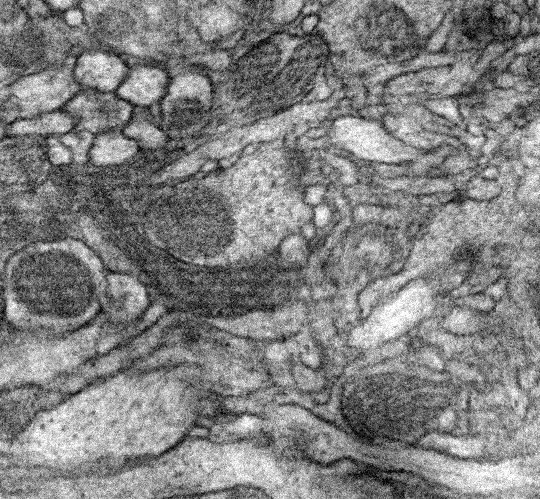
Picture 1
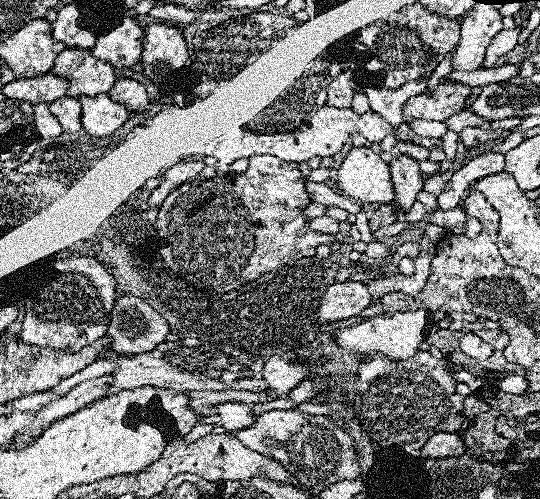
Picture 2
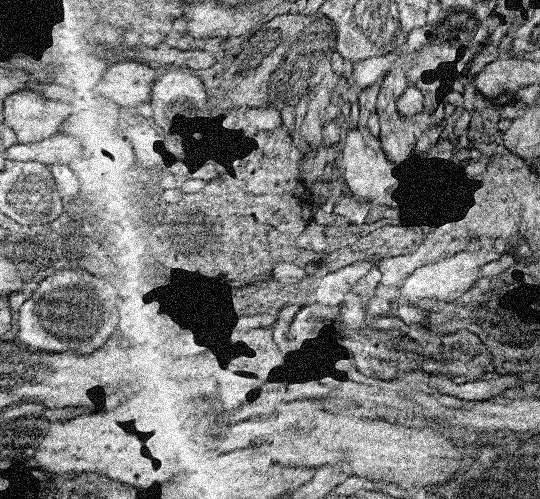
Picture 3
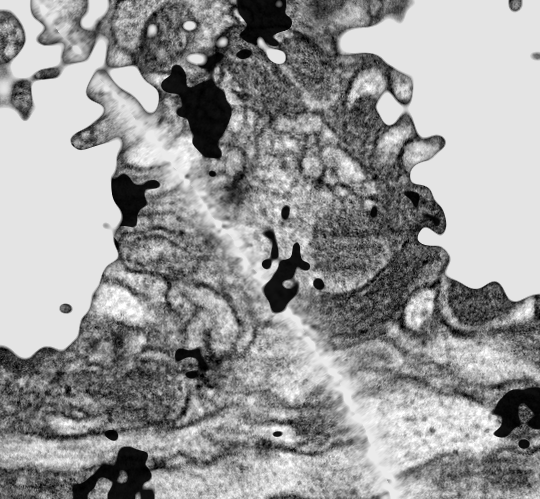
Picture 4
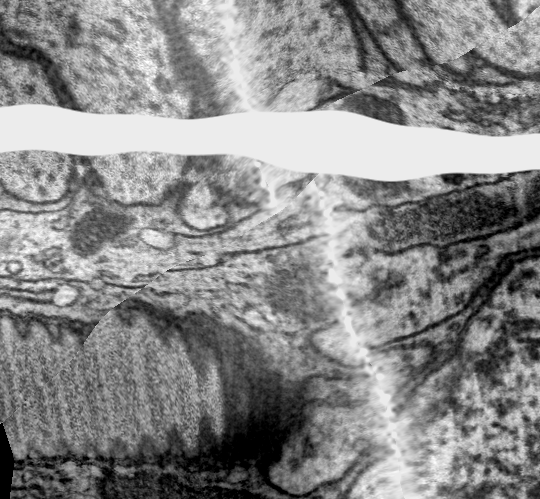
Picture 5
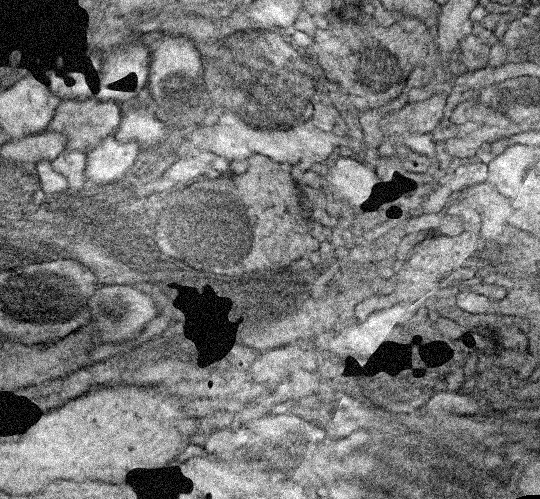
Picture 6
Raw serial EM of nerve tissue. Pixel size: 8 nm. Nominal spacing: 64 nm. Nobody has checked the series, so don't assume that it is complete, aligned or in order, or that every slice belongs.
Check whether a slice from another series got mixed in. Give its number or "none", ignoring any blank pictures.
5

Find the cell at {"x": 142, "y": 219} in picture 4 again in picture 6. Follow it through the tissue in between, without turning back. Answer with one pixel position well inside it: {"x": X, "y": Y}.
{"x": 362, "y": 255}

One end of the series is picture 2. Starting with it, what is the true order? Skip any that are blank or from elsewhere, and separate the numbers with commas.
2, 6, 1, 4, 3

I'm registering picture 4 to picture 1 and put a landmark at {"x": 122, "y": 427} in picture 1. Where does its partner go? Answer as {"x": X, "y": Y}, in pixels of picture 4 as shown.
{"x": 421, "y": 438}

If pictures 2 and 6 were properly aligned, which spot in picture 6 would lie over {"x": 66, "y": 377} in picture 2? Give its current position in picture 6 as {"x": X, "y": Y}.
{"x": 43, "y": 371}

